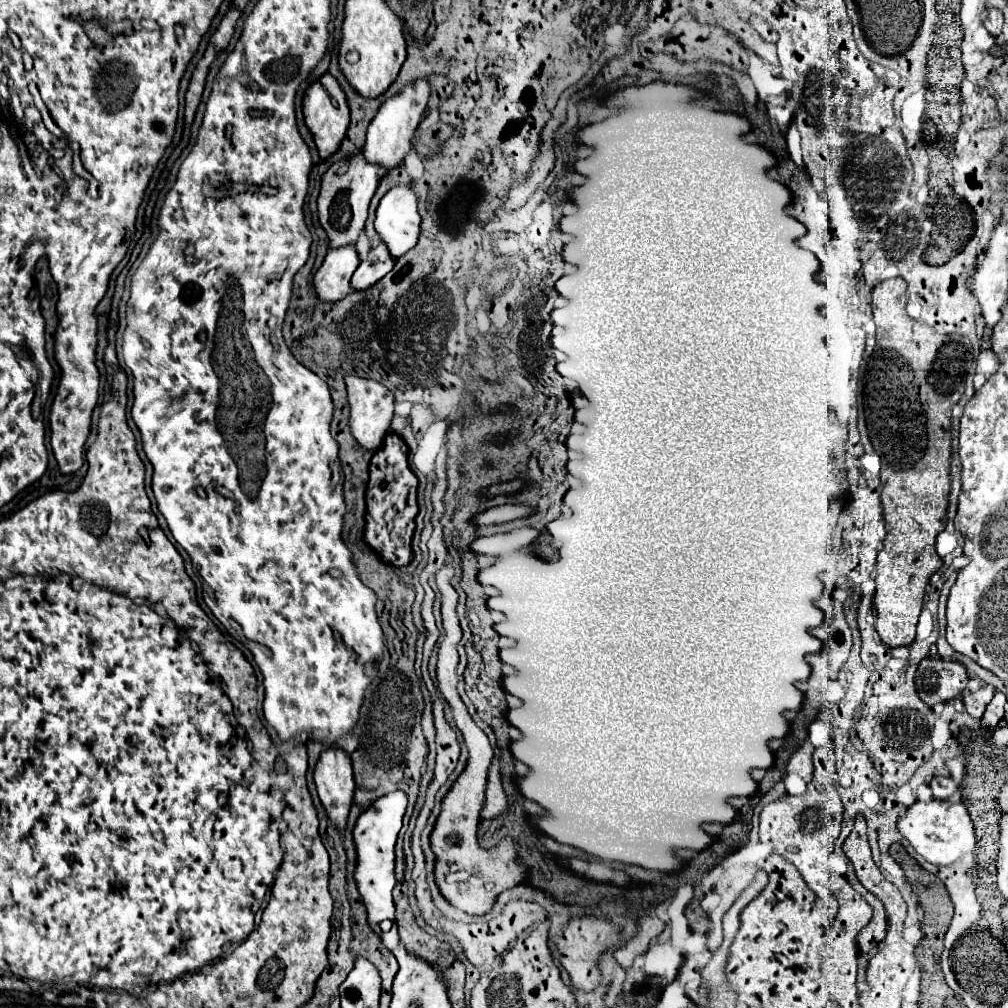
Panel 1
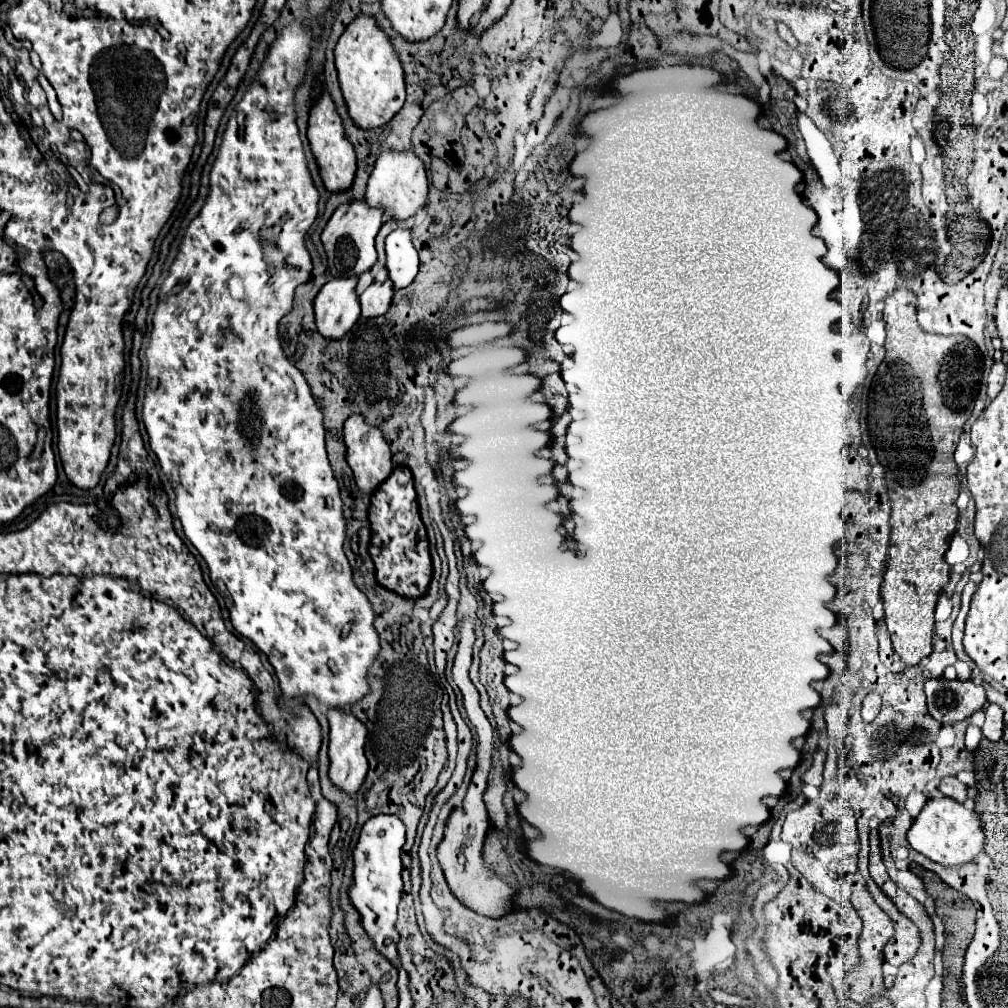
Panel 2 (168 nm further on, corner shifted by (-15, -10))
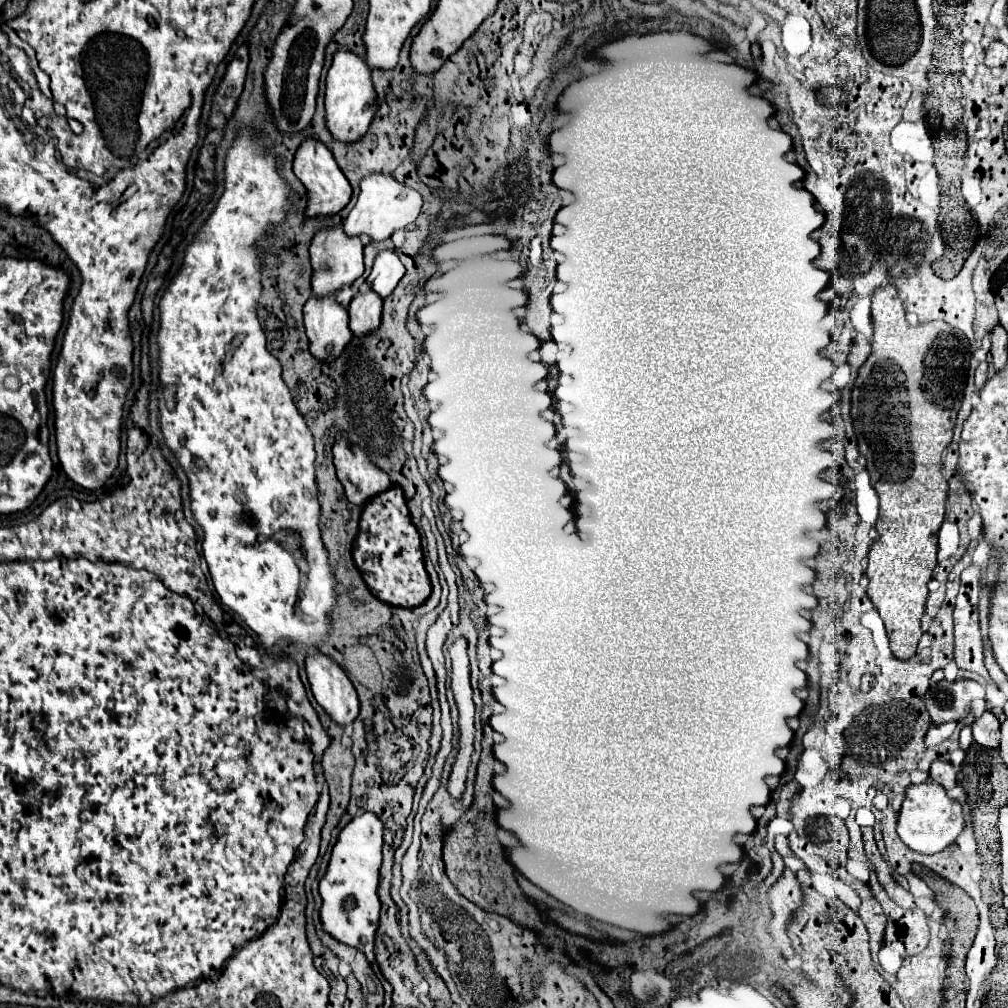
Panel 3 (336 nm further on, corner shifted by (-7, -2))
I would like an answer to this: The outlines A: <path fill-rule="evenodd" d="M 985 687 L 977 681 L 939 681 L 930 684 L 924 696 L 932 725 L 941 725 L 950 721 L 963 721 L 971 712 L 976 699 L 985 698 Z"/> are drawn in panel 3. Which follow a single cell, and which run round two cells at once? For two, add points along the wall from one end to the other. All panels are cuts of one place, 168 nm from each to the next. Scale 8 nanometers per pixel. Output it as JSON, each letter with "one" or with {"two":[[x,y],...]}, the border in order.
{"A":"one"}

